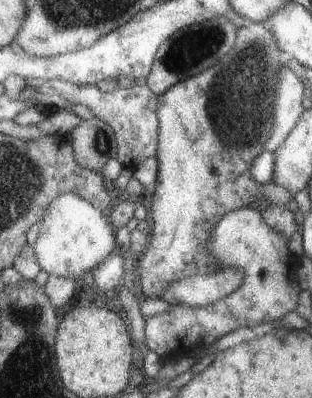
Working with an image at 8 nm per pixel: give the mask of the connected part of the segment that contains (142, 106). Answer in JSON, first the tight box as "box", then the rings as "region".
{"box":[25,78,157,174],"region":[[[29,78],[25,82],[42,95],[56,94],[71,104],[85,106],[93,114],[94,118],[107,124],[114,134],[117,162],[126,174],[135,170],[135,166],[139,162],[155,157],[157,150],[156,95],[146,85],[137,86],[137,84],[134,84],[128,88],[117,86],[113,91],[105,93],[98,90],[95,85],[89,85],[87,83],[81,85],[57,79],[33,80],[33,78]]]}

